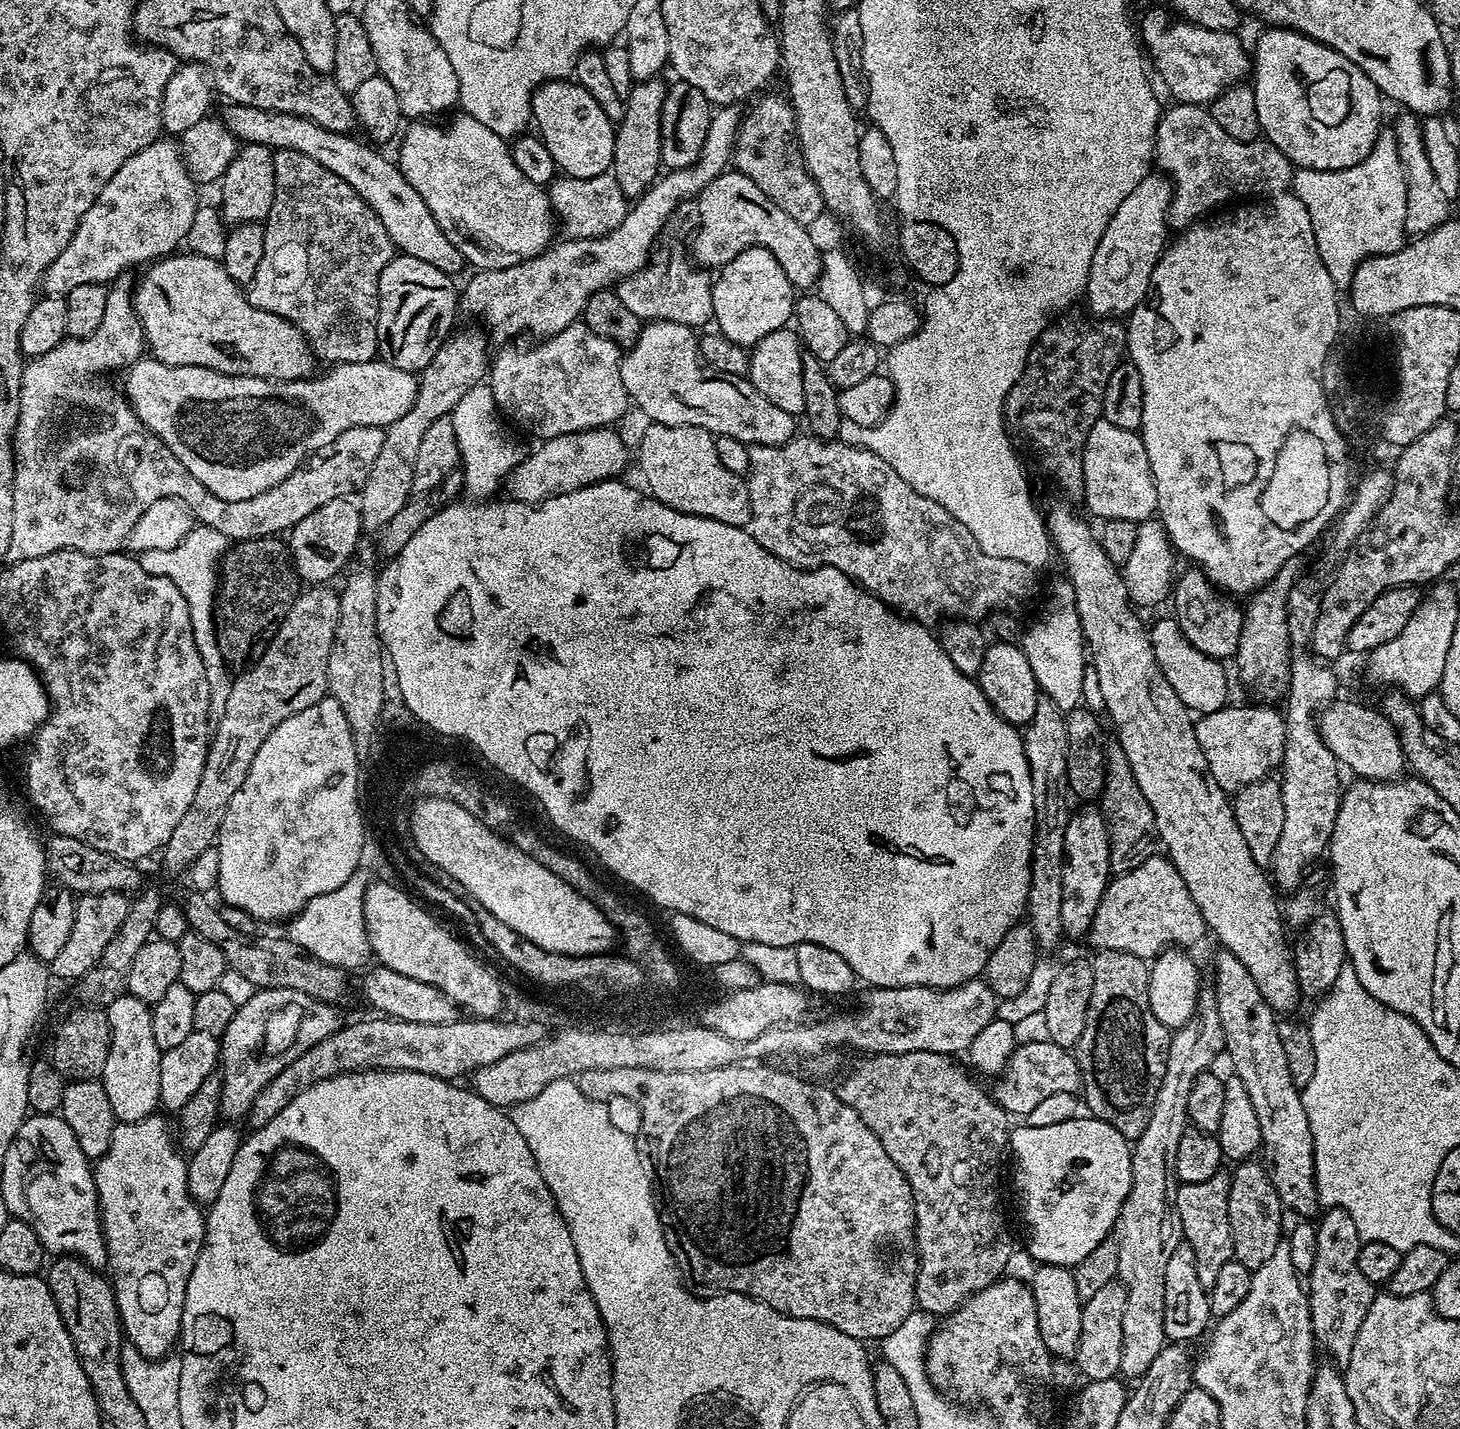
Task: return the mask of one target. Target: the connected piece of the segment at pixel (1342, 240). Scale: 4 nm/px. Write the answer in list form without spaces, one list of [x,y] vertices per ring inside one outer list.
[[[1381,134],[1374,142],[1370,154],[1366,154],[1358,166],[1350,166],[1346,170],[1296,168],[1292,173],[1290,188],[1310,214],[1310,226],[1314,226],[1314,238],[1318,242],[1322,266],[1326,266],[1330,278],[1334,278],[1337,289],[1351,289],[1356,268],[1363,260],[1369,260],[1372,256],[1395,254],[1406,243],[1406,182],[1396,140],[1390,134]]]

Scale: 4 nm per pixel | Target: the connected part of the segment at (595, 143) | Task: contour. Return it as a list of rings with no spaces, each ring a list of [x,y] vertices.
[[[571,79],[547,80],[532,94],[532,120],[540,140],[550,150],[557,169],[574,178],[594,178],[611,169],[614,158],[614,121],[598,106],[594,94]]]

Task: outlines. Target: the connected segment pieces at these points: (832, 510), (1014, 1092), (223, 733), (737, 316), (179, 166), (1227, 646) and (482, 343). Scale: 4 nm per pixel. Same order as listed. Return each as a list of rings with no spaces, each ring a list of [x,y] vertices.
[[[797,434],[778,446],[754,444],[749,447],[750,470],[746,477],[746,483],[750,494],[752,520],[746,527],[758,542],[758,546],[770,550],[770,554],[774,554],[779,560],[785,560],[787,564],[796,565],[797,568],[805,570],[837,568],[842,570],[851,580],[856,581],[865,592],[871,592],[873,596],[878,597],[889,608],[903,614],[905,617],[921,622],[936,620],[939,616],[980,622],[996,609],[1011,609],[1013,607],[1011,604],[1026,599],[1035,590],[1036,576],[1038,576],[1037,569],[1026,566],[1026,562],[1014,562],[1014,558],[994,558],[983,552],[978,546],[978,542],[974,542],[970,530],[966,530],[966,526],[962,526],[962,522],[958,522],[958,518],[954,518],[954,514],[950,514],[945,508],[938,506],[938,502],[918,494],[918,490],[914,490],[914,486],[910,486],[908,477],[905,475],[899,476],[894,471],[894,466],[890,466],[890,462],[882,462],[882,458],[878,458],[878,454],[874,454],[868,448],[861,448],[855,444],[845,444],[836,438],[822,440],[817,439],[812,434],[805,435]]]
[[[1050,1039],[1019,1045],[998,1081],[1000,1085],[997,1086],[996,1092],[994,1091],[995,1099],[1005,1112],[1020,1118],[1026,1118],[1030,1114],[1034,1098],[1059,1092],[1079,1093],[1082,1088],[1080,1067],[1076,1064],[1075,1055]]]
[[[308,586],[297,595],[293,604],[287,605],[286,618],[278,626],[274,638],[267,650],[257,660],[245,667],[241,676],[237,675],[232,682],[230,698],[226,698],[226,710],[222,713],[220,724],[214,729],[208,746],[208,757],[202,770],[202,778],[198,782],[198,790],[194,790],[194,802],[190,802],[190,810],[182,814],[178,826],[174,826],[174,834],[164,844],[164,868],[170,875],[187,873],[195,862],[198,854],[215,845],[222,822],[226,818],[226,806],[230,806],[230,798],[246,782],[246,774],[250,770],[250,762],[254,762],[254,754],[258,754],[258,746],[270,738],[270,734],[286,718],[314,706],[319,700],[329,695],[328,663],[334,630],[338,622],[340,597],[328,586]]]
[[[748,248],[721,267],[718,275],[712,281],[712,320],[730,342],[751,346],[793,319],[794,287],[770,250]]]
[[[157,138],[150,146],[138,150],[134,158],[126,158],[118,174],[114,174],[114,178],[110,178],[110,182],[102,186],[102,194],[98,194],[90,210],[86,210],[86,214],[78,222],[70,242],[66,242],[66,250],[62,250],[62,254],[58,254],[58,258],[54,258],[54,262],[50,262],[50,266],[44,271],[44,296],[67,297],[68,292],[74,290],[74,286],[107,285],[123,275],[130,264],[138,264],[142,260],[152,262],[157,258],[171,256],[179,249],[176,248],[179,244],[181,247],[187,241],[190,222],[194,222],[198,207],[198,188],[186,170],[179,147],[173,141],[171,144],[164,139],[168,138]]]
[[[1189,568],[1190,570],[1186,571],[1181,577],[1180,575],[1175,579],[1175,582],[1172,586],[1172,593],[1170,596],[1170,602],[1174,604],[1174,613],[1173,617],[1178,624],[1179,628],[1183,632],[1183,636],[1187,638],[1187,641],[1190,642],[1192,646],[1194,646],[1196,649],[1200,650],[1202,653],[1206,654],[1207,656],[1214,657],[1219,660],[1227,660],[1231,659],[1237,650],[1238,646],[1238,639],[1241,638],[1241,628],[1242,628],[1242,622],[1244,621],[1244,613],[1239,607],[1237,608],[1232,604],[1234,603],[1229,597],[1226,597],[1225,595],[1222,595],[1216,588],[1216,586],[1212,583],[1210,579],[1208,579],[1207,576],[1198,568]]]
[[[476,328],[453,331],[423,372],[419,373],[414,406],[410,406],[410,410],[406,410],[398,422],[384,429],[382,450],[378,458],[374,458],[374,466],[370,466],[370,474],[358,490],[360,527],[365,533],[379,533],[386,522],[390,522],[390,518],[394,518],[394,514],[406,506],[408,497],[413,495],[414,458],[418,458],[418,445],[426,435],[426,430],[430,430],[438,418],[452,416],[458,402],[466,395],[466,390],[478,386],[489,375],[490,352],[488,356],[487,348],[490,340],[481,332]]]

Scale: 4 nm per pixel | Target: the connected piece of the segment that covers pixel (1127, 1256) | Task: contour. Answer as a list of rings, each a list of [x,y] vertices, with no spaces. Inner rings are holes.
[[[1212,990],[1201,991],[1196,1003],[1196,1013],[1182,1027],[1171,1033],[1166,1058],[1166,1074],[1162,1078],[1162,1086],[1158,1086],[1158,1094],[1154,1098],[1154,1106],[1150,1110],[1150,1122],[1146,1130],[1131,1145],[1132,1149],[1132,1189],[1126,1194],[1126,1202],[1122,1202],[1122,1210],[1116,1219],[1114,1239],[1118,1246],[1118,1270],[1116,1275],[1126,1290],[1126,1314],[1122,1318],[1122,1362],[1119,1375],[1124,1378],[1143,1376],[1145,1370],[1158,1358],[1164,1349],[1164,1315],[1166,1314],[1166,1265],[1174,1255],[1174,1249],[1182,1242],[1180,1219],[1176,1209],[1176,1159],[1178,1158],[1178,1142],[1182,1142],[1182,1134],[1189,1131],[1188,1103],[1190,1102],[1190,1086],[1194,1086],[1194,1078],[1198,1074],[1209,1071],[1216,1059],[1221,1059],[1225,1051],[1222,1018],[1218,1018],[1216,993]]]

